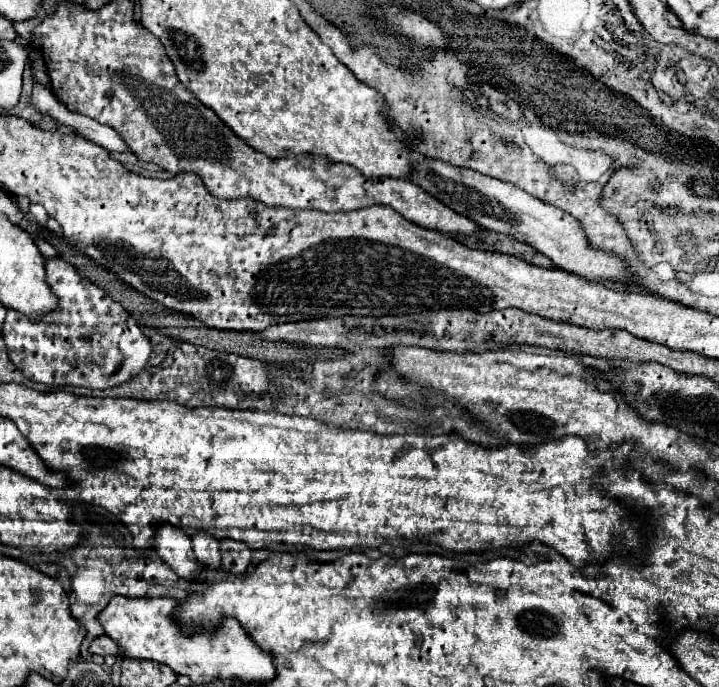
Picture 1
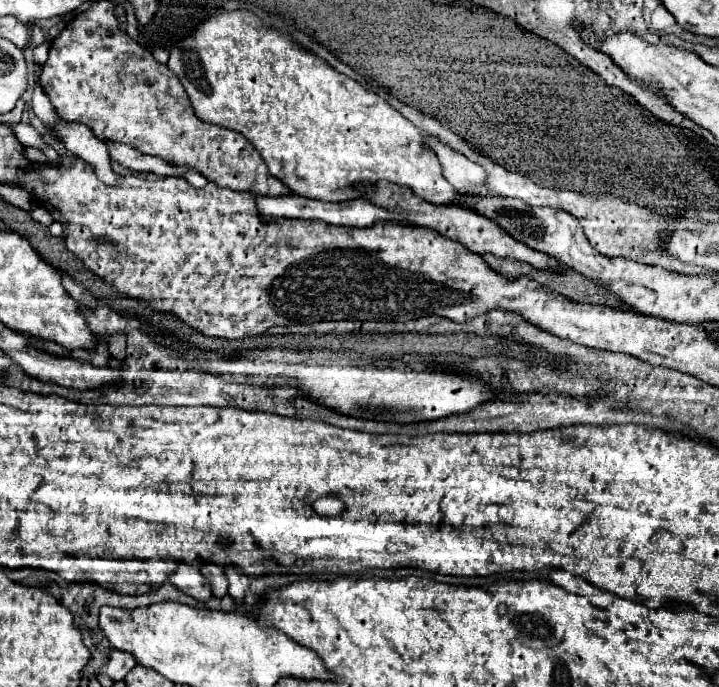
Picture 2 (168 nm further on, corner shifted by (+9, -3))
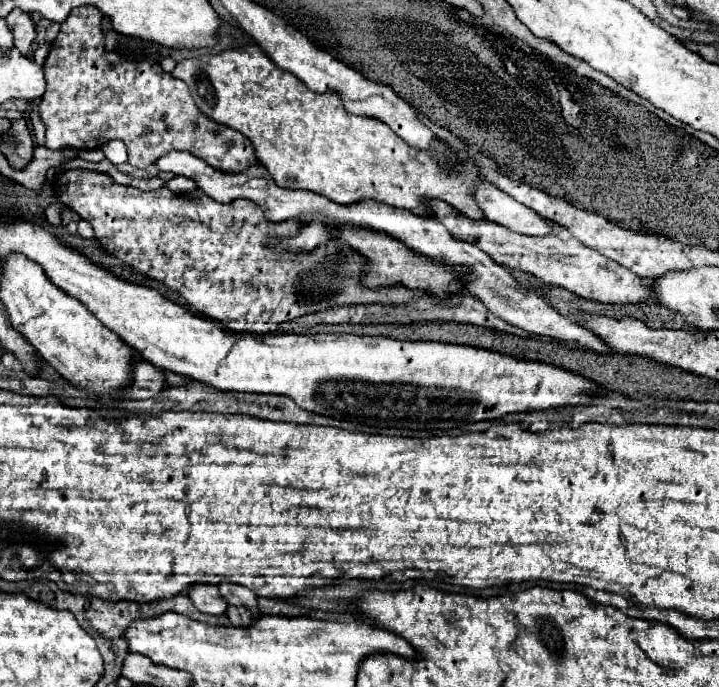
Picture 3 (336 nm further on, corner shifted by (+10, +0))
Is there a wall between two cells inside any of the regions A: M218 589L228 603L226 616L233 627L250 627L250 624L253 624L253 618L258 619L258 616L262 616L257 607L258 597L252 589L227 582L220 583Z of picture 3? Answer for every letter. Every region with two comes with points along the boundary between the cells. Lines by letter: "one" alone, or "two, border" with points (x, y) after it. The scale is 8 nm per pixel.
A: two, border (228, 606), (244, 606), (254, 617)

